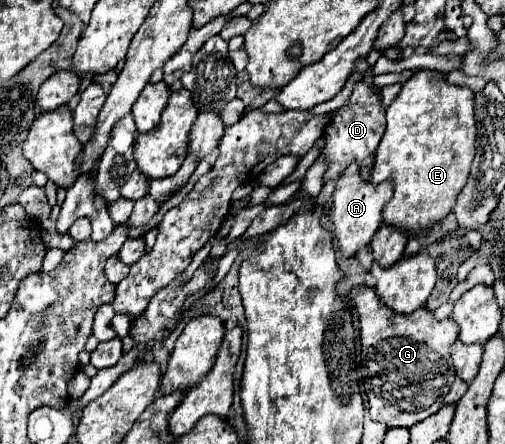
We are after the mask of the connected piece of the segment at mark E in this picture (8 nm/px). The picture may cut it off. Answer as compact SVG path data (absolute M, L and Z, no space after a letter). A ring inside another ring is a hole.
M415 70L413 76L401 86L399 96L387 108L387 130L377 148L375 166L371 172L371 182L381 184L383 180L393 180L395 194L383 208L383 218L387 224L415 232L429 224L443 220L455 206L457 194L463 184L467 184L469 168L475 156L475 116L473 116L475 92L467 86L453 86L445 80L443 72L435 70Z

